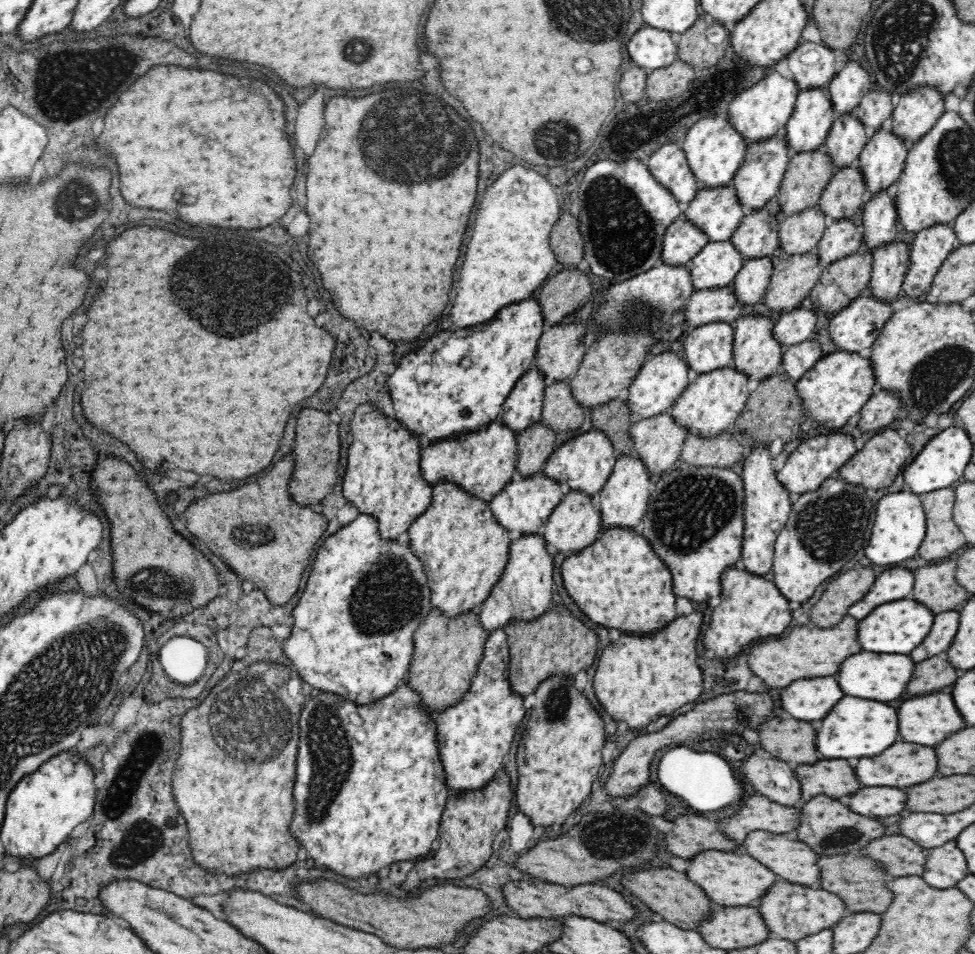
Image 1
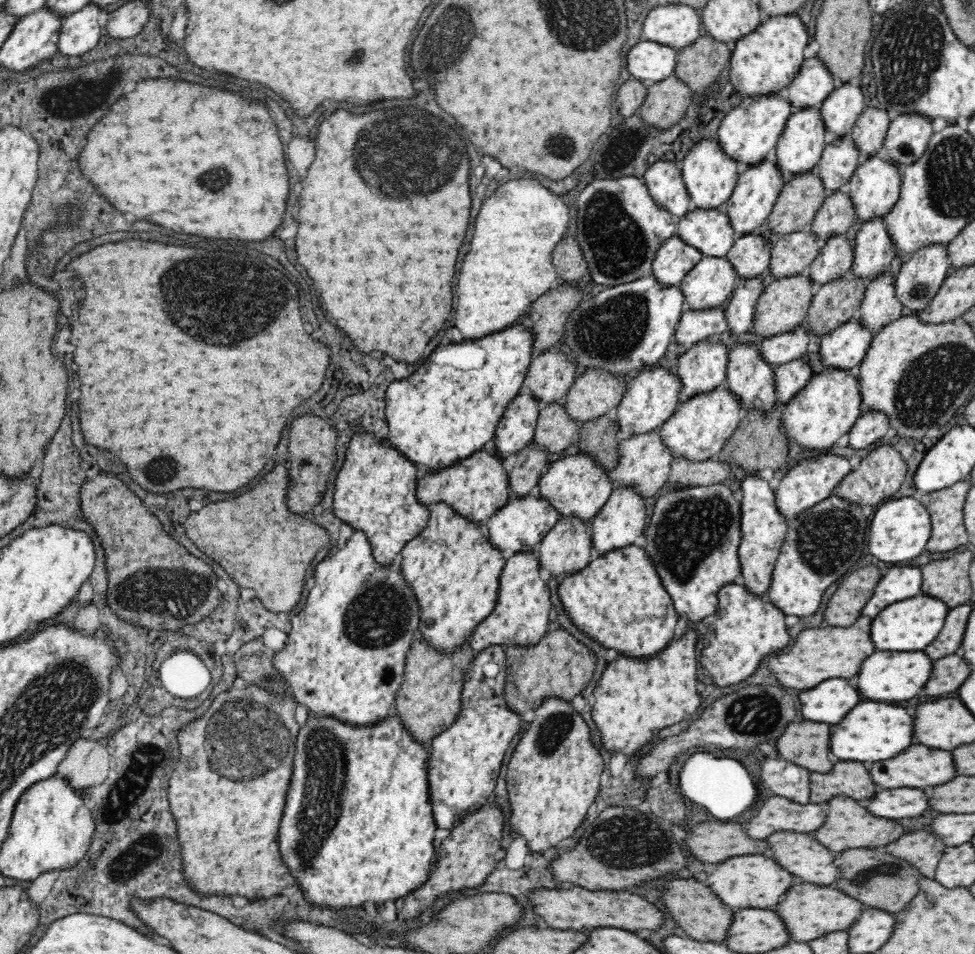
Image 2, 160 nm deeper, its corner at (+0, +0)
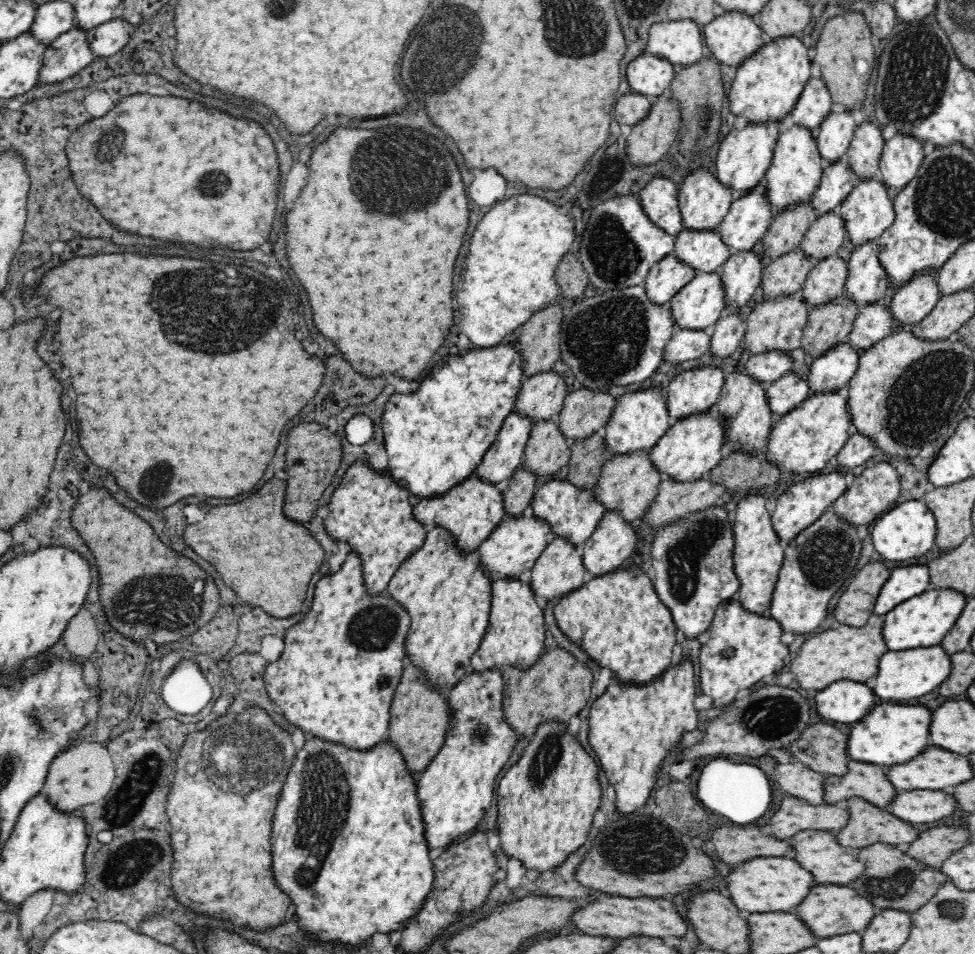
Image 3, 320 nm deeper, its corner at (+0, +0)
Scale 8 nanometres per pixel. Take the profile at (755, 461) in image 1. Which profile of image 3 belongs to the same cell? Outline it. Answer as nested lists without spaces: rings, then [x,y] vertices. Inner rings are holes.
[[[746,495],[733,513],[733,563],[738,577],[741,606],[757,616],[768,615],[772,595],[783,565],[785,546],[772,528],[772,519],[766,510],[766,500],[760,495]]]

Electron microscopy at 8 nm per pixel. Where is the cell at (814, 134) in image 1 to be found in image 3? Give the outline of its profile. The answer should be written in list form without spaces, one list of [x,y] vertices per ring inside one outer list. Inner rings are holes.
[[[795,125],[788,128],[784,134],[779,134],[771,166],[764,178],[765,196],[771,205],[772,218],[791,208],[810,206],[823,173],[824,163],[811,130]]]

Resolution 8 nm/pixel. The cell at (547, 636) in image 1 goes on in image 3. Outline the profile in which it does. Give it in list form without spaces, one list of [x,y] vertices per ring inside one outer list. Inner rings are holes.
[[[557,647],[555,650],[545,651],[535,665],[528,672],[512,667],[506,667],[506,670],[501,672],[504,682],[502,696],[504,718],[506,723],[512,727],[512,730],[518,734],[519,738],[533,737],[540,725],[550,721],[558,721],[558,723],[566,723],[568,725],[570,719],[575,715],[578,716],[580,711],[593,700],[592,672],[582,662],[578,662],[576,658],[562,651],[561,648]]]

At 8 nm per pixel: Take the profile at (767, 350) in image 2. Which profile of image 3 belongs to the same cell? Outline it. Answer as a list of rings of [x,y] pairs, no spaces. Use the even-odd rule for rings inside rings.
[[[770,351],[752,355],[744,365],[746,375],[767,387],[772,381],[792,371],[790,353],[784,351]]]

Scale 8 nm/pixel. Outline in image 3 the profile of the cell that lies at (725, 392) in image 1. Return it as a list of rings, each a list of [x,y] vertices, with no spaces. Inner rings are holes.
[[[713,409],[674,422],[666,434],[651,448],[648,457],[662,480],[694,483],[705,478],[706,474],[721,461],[724,440],[724,427],[716,419]]]

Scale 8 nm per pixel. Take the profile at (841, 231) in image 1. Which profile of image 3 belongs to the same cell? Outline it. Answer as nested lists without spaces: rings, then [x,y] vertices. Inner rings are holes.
[[[837,255],[829,257],[813,268],[797,293],[810,306],[809,309],[831,303],[843,294],[848,275],[847,263]]]

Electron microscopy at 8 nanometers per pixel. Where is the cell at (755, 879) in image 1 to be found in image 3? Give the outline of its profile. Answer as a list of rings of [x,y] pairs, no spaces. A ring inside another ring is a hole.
[[[754,858],[744,862],[738,870],[732,870],[732,874],[726,878],[732,894],[732,902],[742,912],[790,912],[794,910],[812,890],[814,876],[806,872],[796,860],[790,858]]]

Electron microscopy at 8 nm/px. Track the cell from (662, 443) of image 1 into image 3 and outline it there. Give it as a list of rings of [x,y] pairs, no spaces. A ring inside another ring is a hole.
[[[636,451],[607,460],[600,472],[600,478],[592,488],[592,495],[602,503],[605,511],[616,511],[626,523],[637,523],[643,518],[648,506],[656,498],[659,484],[663,481],[660,473],[652,467],[648,451]]]

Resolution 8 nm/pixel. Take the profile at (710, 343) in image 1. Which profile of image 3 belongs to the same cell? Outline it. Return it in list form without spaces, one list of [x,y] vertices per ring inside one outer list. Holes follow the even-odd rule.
[[[714,367],[684,372],[670,382],[667,410],[672,422],[714,409],[721,395],[726,374]]]

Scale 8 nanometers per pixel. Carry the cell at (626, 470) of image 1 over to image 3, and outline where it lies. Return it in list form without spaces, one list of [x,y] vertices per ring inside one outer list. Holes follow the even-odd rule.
[[[605,511],[596,530],[582,545],[582,563],[590,578],[612,574],[636,553],[636,523],[626,523],[620,513]]]

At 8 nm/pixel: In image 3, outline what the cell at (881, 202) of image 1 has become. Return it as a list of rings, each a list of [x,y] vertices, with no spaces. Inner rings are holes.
[[[876,241],[854,248],[851,257],[843,294],[860,310],[882,300],[890,284],[878,259]]]

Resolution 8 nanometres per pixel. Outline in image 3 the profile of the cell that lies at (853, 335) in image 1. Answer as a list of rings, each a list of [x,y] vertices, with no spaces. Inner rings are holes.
[[[842,343],[814,359],[806,380],[810,392],[819,395],[845,391],[857,371],[859,355],[850,343]]]

